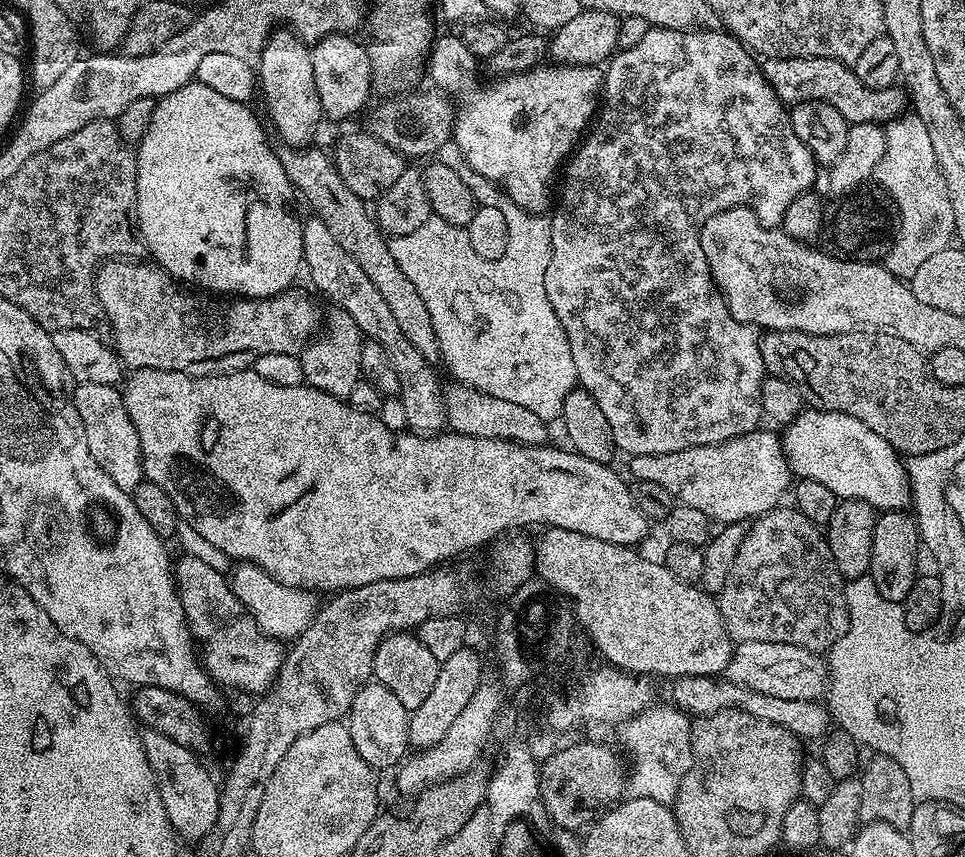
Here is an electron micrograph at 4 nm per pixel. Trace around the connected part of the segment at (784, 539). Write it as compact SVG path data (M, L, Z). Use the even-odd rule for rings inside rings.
M777 506L771 512L765 512L749 527L738 550L738 558L734 558L734 564L730 566L724 588L718 593L720 613L733 641L782 642L824 654L848 629L848 607L844 593L846 581L832 560L825 533L795 507L784 507Z

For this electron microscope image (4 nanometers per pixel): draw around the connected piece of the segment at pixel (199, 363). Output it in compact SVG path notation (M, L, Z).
M113 258L101 264L96 270L96 297L100 303L103 319L106 321L106 324L108 320L109 326L112 327L113 341L111 340L111 343L114 345L114 351L121 361L127 367L129 364L129 369L139 370L141 368L149 368L150 370L170 370L171 372L181 372L187 376L214 376L218 372L238 372L247 369L258 358L262 358L262 354L290 354L291 356L295 356L303 352L308 341L317 335L318 329L321 327L321 313L316 313L316 308L312 305L311 298L306 293L299 292L299 287L293 286L287 292L280 292L277 296L262 298L261 300L213 298L208 294L197 294L195 291L185 290L177 281L172 279L169 272L165 272L163 268L155 263L140 263L144 262L137 262L132 258Z

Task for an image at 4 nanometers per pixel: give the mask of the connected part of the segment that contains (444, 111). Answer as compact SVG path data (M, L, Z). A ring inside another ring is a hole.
M409 91L407 94L397 95L395 98L388 98L385 104L380 104L372 113L370 113L371 111L367 113L369 116L366 130L371 136L386 142L386 146L390 146L405 158L411 158L411 156L435 157L432 155L444 143L449 143L454 123L454 107L452 108L451 102L448 101L451 99L443 91L431 91ZM396 98L397 100L392 100Z

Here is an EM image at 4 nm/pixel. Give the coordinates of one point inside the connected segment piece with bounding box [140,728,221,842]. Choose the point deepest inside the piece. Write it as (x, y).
(191, 798)

